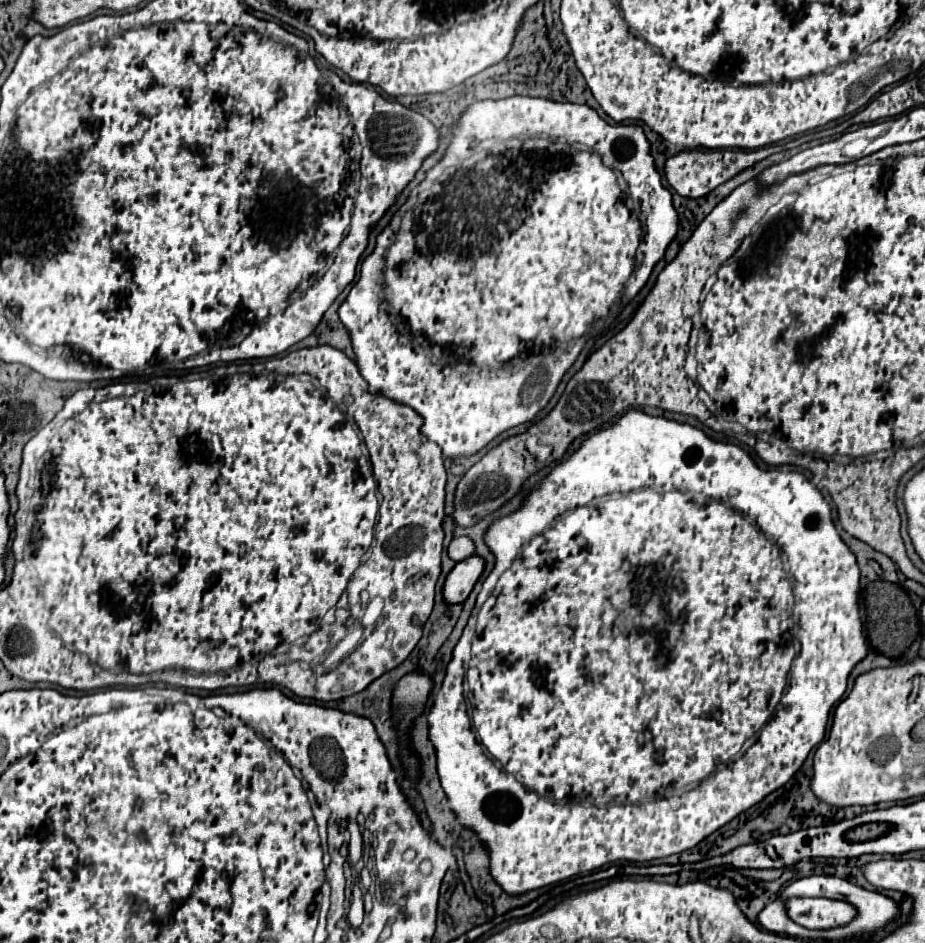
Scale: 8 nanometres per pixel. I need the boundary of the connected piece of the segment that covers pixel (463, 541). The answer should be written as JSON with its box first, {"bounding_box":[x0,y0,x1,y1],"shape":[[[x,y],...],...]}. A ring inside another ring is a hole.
{"bounding_box":[449,536,475,562],"shape":[[[457,536],[451,540],[449,544],[449,556],[455,560],[455,562],[461,562],[465,560],[467,556],[471,556],[475,552],[475,542],[469,538],[469,536]]]}

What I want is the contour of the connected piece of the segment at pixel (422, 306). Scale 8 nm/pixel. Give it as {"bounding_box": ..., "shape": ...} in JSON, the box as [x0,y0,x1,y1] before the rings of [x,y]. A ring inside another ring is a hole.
{"bounding_box":[339,96,679,460],"shape":[[[533,96],[479,100],[461,112],[459,120],[451,126],[451,134],[453,134],[451,145],[447,148],[443,158],[427,172],[425,180],[411,191],[406,202],[377,236],[374,251],[363,260],[357,284],[351,288],[349,296],[339,306],[339,318],[341,318],[343,326],[349,330],[349,338],[351,338],[353,352],[355,352],[355,362],[359,366],[361,376],[367,380],[369,390],[373,394],[383,394],[397,404],[411,406],[423,418],[421,434],[441,446],[443,458],[453,460],[453,458],[477,454],[479,450],[483,450],[489,442],[493,442],[505,430],[521,426],[525,422],[531,422],[549,404],[549,400],[557,392],[557,386],[561,384],[561,378],[573,366],[573,362],[576,361],[585,346],[581,345],[581,338],[585,334],[591,334],[591,330],[599,330],[599,324],[603,324],[605,318],[609,318],[609,314],[613,312],[613,308],[621,302],[623,288],[626,295],[624,297],[633,298],[647,284],[649,274],[653,272],[655,264],[659,260],[663,260],[667,246],[677,236],[679,214],[673,206],[671,192],[663,186],[661,174],[659,174],[655,160],[651,156],[651,142],[643,134],[643,128],[639,124],[615,124],[615,126],[607,124],[603,118],[599,118],[599,114],[593,108],[589,108],[585,104],[557,102],[557,100],[533,98]],[[525,130],[529,130],[529,134],[543,134],[543,136],[517,136],[517,138],[513,138],[513,134],[525,134]],[[545,134],[553,134],[553,138],[557,138],[557,134],[565,134],[565,138],[569,138],[569,142],[581,142],[583,146],[569,144],[565,138],[551,140]],[[481,140],[491,140],[491,146],[487,144],[485,148],[473,148],[477,144],[481,144]],[[471,148],[473,148],[473,154],[462,158],[465,151]],[[613,168],[621,172],[621,178],[625,178],[625,190],[621,190],[617,172]],[[623,192],[627,196],[631,196],[633,200],[641,200],[641,214],[639,214],[641,220],[635,216],[635,212],[627,204],[627,196]],[[519,218],[553,218],[553,220],[561,218],[561,228],[563,228],[565,236],[561,240],[555,240],[549,236],[531,238],[527,232],[523,232],[523,228],[519,228],[525,224]],[[549,242],[559,242],[561,246],[549,246],[549,248],[547,246],[545,248],[543,246],[535,246],[535,248],[529,246],[529,244],[549,244]],[[577,340],[579,343],[571,346]]]}

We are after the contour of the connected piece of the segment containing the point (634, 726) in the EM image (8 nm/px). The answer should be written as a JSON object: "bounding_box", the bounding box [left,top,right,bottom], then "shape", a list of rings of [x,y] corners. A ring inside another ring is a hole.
{"bounding_box":[429,410,867,894],"shape":[[[629,410],[615,426],[609,426],[607,430],[601,430],[601,432],[593,434],[591,438],[587,438],[587,440],[581,444],[581,448],[579,448],[573,456],[569,456],[569,458],[563,460],[559,466],[555,466],[553,472],[551,472],[547,478],[543,478],[543,482],[537,486],[537,490],[531,492],[531,496],[527,496],[527,502],[523,504],[521,510],[517,510],[515,514],[505,516],[505,518],[501,518],[501,520],[495,520],[495,522],[489,526],[487,534],[485,534],[485,542],[487,542],[487,546],[491,548],[491,552],[495,554],[495,567],[483,582],[482,589],[479,596],[477,596],[477,604],[475,604],[475,608],[473,608],[473,612],[471,612],[471,618],[469,618],[469,622],[467,622],[467,626],[465,626],[465,630],[463,630],[461,640],[457,642],[457,646],[455,646],[455,650],[453,650],[453,660],[451,660],[449,666],[447,666],[447,676],[445,676],[445,680],[443,680],[443,686],[441,686],[441,690],[437,692],[435,704],[433,704],[431,712],[429,712],[429,740],[435,744],[435,750],[437,750],[437,772],[439,772],[441,786],[445,788],[445,794],[447,794],[447,798],[449,798],[451,808],[453,808],[455,814],[459,816],[461,824],[471,826],[471,828],[479,834],[479,838],[487,844],[489,854],[491,854],[491,874],[493,874],[493,878],[495,878],[501,886],[505,886],[505,892],[509,892],[509,894],[521,894],[521,892],[527,892],[527,890],[535,890],[535,888],[541,888],[541,886],[547,886],[547,884],[565,880],[565,878],[575,876],[575,874],[579,874],[579,872],[595,870],[595,868],[599,868],[599,866],[603,866],[603,864],[617,862],[617,860],[645,862],[645,860],[663,858],[663,856],[679,854],[679,852],[683,852],[683,850],[693,848],[693,846],[699,844],[705,836],[709,836],[709,834],[715,832],[717,828],[721,828],[721,826],[725,826],[727,822],[731,822],[737,814],[741,814],[741,812],[745,812],[747,808],[751,808],[753,804],[757,804],[757,802],[759,802],[761,798],[765,798],[769,792],[773,792],[773,790],[777,790],[779,786],[783,786],[783,784],[787,782],[787,778],[791,778],[793,772],[801,768],[801,764],[805,762],[807,754],[809,754],[815,746],[821,744],[821,740],[823,740],[823,736],[825,736],[825,726],[827,726],[829,712],[831,712],[833,704],[835,704],[837,700],[840,700],[841,696],[845,694],[845,688],[847,688],[847,676],[849,676],[851,668],[853,668],[859,660],[863,660],[863,658],[867,656],[867,644],[865,644],[865,638],[863,638],[863,634],[861,634],[861,618],[859,618],[859,610],[857,610],[857,582],[859,582],[859,568],[857,568],[855,556],[851,554],[851,550],[845,546],[845,542],[841,540],[839,532],[835,530],[835,524],[833,524],[833,518],[831,518],[829,504],[823,500],[821,492],[805,478],[803,472],[785,471],[777,467],[763,470],[763,468],[759,468],[759,466],[751,460],[751,456],[749,456],[745,450],[741,450],[739,446],[735,446],[735,444],[725,444],[725,442],[715,442],[715,440],[711,440],[705,432],[701,432],[699,428],[689,426],[689,424],[681,424],[681,422],[675,422],[675,420],[665,420],[665,418],[647,416],[647,414],[643,414],[641,410]],[[745,516],[755,516],[755,524],[757,524],[757,526],[753,526],[753,522],[749,522],[749,518],[745,518]],[[793,592],[797,594],[797,614],[799,614],[797,618],[801,618],[801,626],[799,626],[799,642],[801,642],[801,650],[799,650],[799,654],[797,654],[797,620],[795,620],[795,614],[793,614]],[[465,674],[467,674],[467,680],[469,680],[469,702],[471,702],[473,728],[475,728],[475,732],[479,734],[483,746],[489,750],[489,754],[487,754],[485,748],[477,742],[477,738],[475,738],[475,734],[473,734],[473,730],[471,730],[471,718],[469,718],[469,714],[467,714],[465,688],[463,688],[463,684],[465,684]],[[755,732],[759,732],[757,742],[755,742],[755,744],[753,744],[739,760],[729,762],[729,760],[739,752],[739,748],[743,746],[743,742],[745,742],[747,738],[751,738]],[[497,758],[501,760],[503,770],[501,770],[501,764],[499,764]],[[529,786],[533,786],[543,798],[541,798],[533,788],[529,788]]]}

